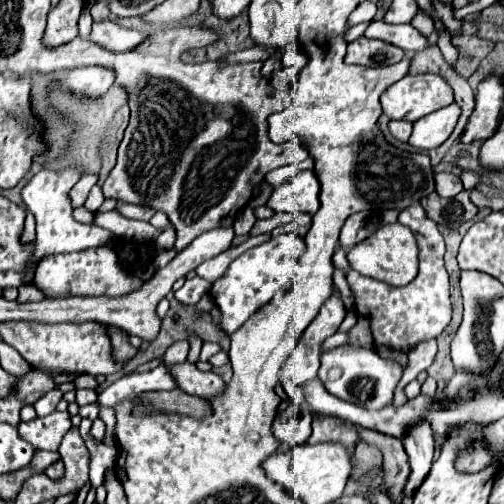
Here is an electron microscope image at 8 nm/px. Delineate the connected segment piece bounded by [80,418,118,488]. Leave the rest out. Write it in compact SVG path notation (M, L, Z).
M82 418L82 424L80 424L80 436L90 452L90 482L94 488L98 488L102 482L104 482L104 474L108 468L114 468L116 466L116 456L118 456L118 450L114 446L108 446L104 442L96 442L92 436L90 436L90 428L92 428L92 422L88 418Z

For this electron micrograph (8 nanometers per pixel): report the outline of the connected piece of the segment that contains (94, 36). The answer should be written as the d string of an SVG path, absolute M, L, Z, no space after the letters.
M106 18L106 20L92 24L90 40L108 50L126 52L130 48L136 48L136 44L140 44L144 40L144 36L138 30L124 28L124 26L116 24L112 18Z

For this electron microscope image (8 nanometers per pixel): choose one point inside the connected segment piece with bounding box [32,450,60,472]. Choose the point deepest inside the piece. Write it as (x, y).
(42, 462)

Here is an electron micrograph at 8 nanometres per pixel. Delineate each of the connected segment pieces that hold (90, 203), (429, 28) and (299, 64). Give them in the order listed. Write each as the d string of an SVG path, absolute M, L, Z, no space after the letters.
M95 185L89 192L88 198L84 203L84 206L87 210L95 213L98 208L102 205L105 198L101 189L101 186Z
M418 9L416 18L412 20L412 26L416 26L418 32L422 32L426 38L430 38L432 32L434 32L434 22L432 22L432 18L426 16L426 14L422 12L422 9Z
M290 44L282 56L282 66L286 66L286 68L292 66L296 70L302 70L306 66L306 62L308 62L308 56L304 56L304 50L300 50L296 44Z

